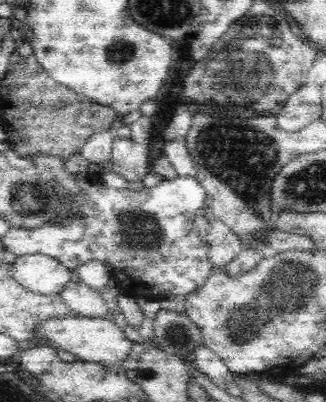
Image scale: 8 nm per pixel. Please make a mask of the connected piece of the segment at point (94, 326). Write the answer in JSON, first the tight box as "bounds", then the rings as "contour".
{"bounds":[35,317,133,368],"contour":[[[65,317],[62,320],[49,320],[46,324],[37,328],[35,337],[45,336],[55,342],[55,346],[74,354],[80,361],[91,362],[105,368],[123,368],[123,364],[129,360],[133,345],[131,341],[111,319],[99,319],[98,317]]]}

